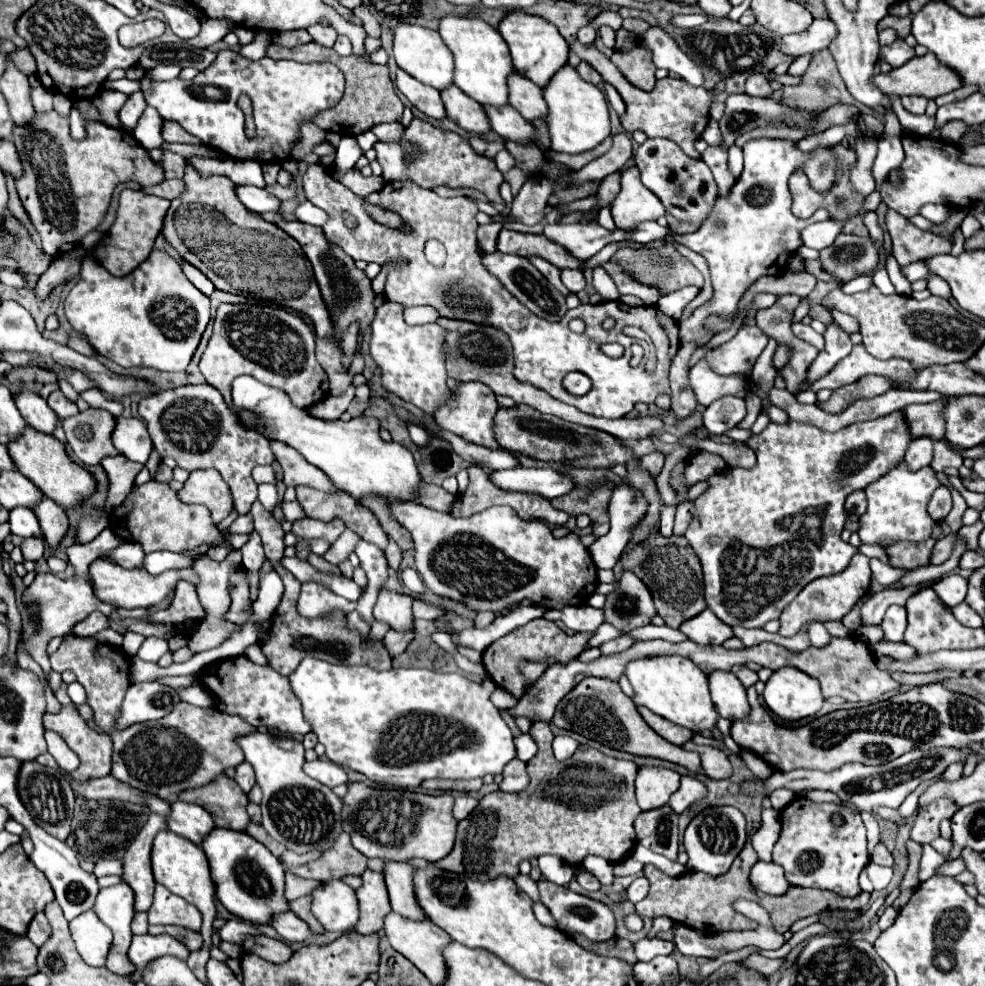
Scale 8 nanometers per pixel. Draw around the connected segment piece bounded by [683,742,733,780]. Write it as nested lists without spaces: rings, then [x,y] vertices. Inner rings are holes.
[[[687,742],[683,746],[685,750],[693,750],[701,756],[701,764],[705,768],[705,774],[713,780],[725,780],[725,778],[731,778],[733,774],[733,768],[731,768],[731,762],[729,758],[725,756],[725,752],[721,750],[715,750],[711,746],[699,746],[695,742]]]

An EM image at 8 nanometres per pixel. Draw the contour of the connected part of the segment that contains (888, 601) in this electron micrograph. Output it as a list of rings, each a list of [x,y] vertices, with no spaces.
[[[909,586],[909,588],[899,588],[899,590],[887,588],[887,590],[877,592],[873,598],[865,600],[863,606],[861,606],[861,626],[881,624],[883,614],[885,614],[885,610],[887,610],[891,604],[905,606],[907,598],[909,598],[911,594],[915,594],[917,590],[919,590],[919,586]]]

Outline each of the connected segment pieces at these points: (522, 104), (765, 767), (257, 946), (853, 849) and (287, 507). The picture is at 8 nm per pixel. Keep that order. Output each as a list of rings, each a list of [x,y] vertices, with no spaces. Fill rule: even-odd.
[[[511,72],[507,78],[507,88],[509,88],[509,104],[517,108],[517,112],[525,120],[531,122],[535,118],[545,118],[547,104],[537,84],[527,80],[519,72]]]
[[[741,748],[741,758],[743,758],[743,762],[753,770],[755,776],[767,778],[767,776],[773,774],[773,768],[769,768],[769,764],[765,764],[763,760],[759,760],[759,756],[753,756],[749,750],[743,750],[743,748]]]
[[[267,936],[247,938],[243,942],[243,950],[253,952],[253,954],[257,954],[263,960],[269,960],[273,964],[281,964],[281,962],[289,960],[289,956],[293,956],[293,950],[285,942],[273,940],[273,938],[267,938]]]
[[[797,798],[781,812],[781,836],[773,848],[773,862],[783,866],[793,886],[831,890],[851,898],[859,896],[859,874],[869,862],[865,824],[859,814],[851,814],[837,804],[817,804]],[[835,814],[843,818],[841,826],[833,824]]]
[[[281,502],[281,508],[283,508],[285,520],[289,520],[289,522],[299,520],[299,518],[305,518],[305,512],[301,510],[299,502]]]

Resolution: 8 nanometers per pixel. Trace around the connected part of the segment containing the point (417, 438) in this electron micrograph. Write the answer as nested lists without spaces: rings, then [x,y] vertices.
[[[409,424],[409,436],[411,436],[411,440],[413,440],[417,446],[429,444],[429,434],[427,434],[423,428],[419,428],[417,424]]]

